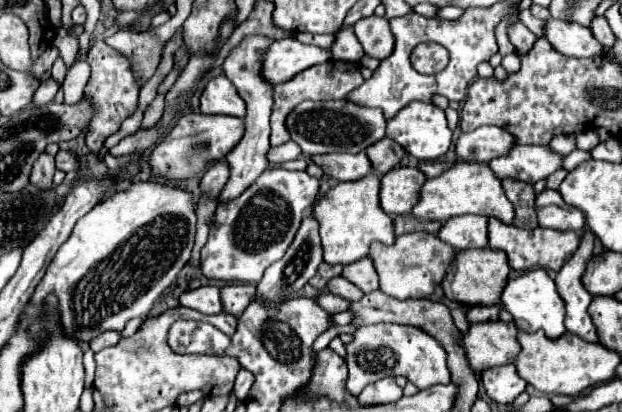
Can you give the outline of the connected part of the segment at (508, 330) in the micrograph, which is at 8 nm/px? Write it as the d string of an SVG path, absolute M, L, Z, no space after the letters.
M488 321L482 325L470 325L470 331L464 333L464 337L466 353L476 373L486 367L514 363L522 349L518 343L518 327L512 321Z

